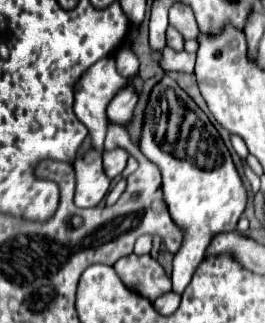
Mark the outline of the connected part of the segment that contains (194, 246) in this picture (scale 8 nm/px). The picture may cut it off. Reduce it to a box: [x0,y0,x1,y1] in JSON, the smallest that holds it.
[138,75,246,294]

